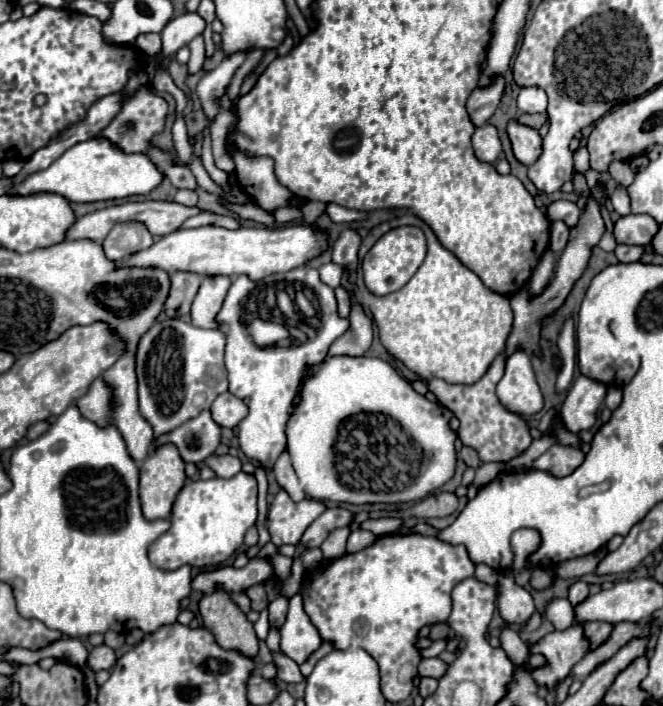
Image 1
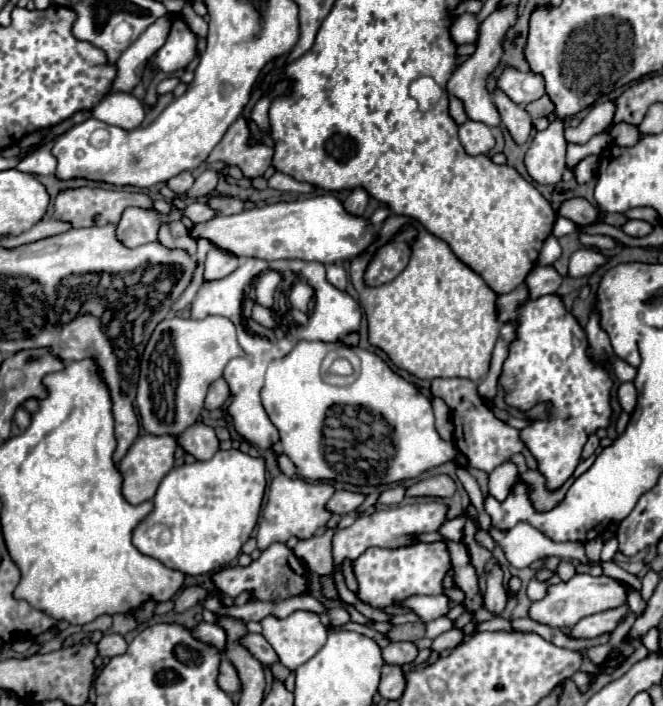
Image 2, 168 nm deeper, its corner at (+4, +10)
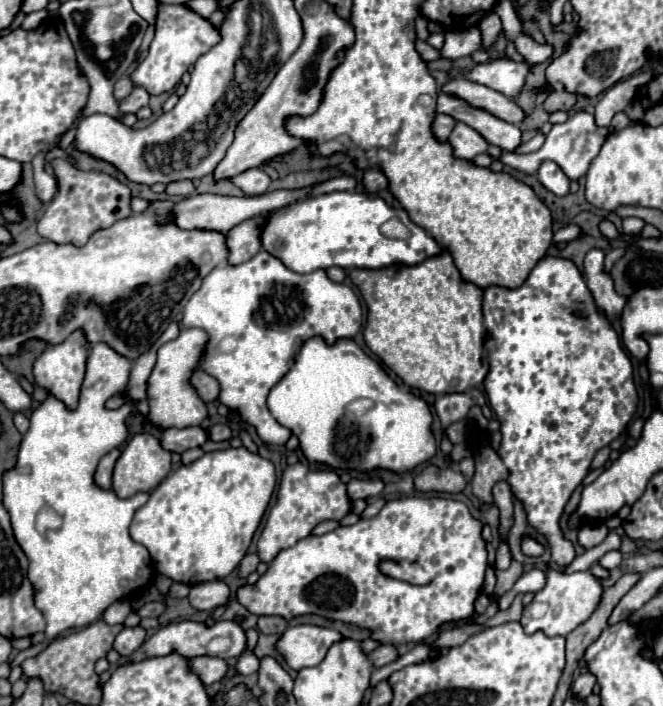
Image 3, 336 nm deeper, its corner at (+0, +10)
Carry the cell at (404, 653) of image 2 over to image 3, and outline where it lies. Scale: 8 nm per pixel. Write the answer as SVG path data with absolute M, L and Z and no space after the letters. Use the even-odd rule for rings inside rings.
M389 644L377 646L373 652L369 652L369 660L371 660L373 668L381 668L381 666L393 662L395 658L397 658L397 650L395 650L395 646L389 646Z

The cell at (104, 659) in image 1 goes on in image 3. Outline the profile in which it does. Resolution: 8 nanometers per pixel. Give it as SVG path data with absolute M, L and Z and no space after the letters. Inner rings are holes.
M135 626L135 628L123 628L117 638L115 638L115 644L113 648L121 654L121 656L129 656L131 652L135 652L143 640L145 640L145 634L147 630L143 626Z

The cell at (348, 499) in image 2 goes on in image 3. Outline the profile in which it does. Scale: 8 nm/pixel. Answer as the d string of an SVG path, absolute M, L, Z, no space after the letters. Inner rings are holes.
M353 478L347 484L347 492L349 492L351 500L359 500L359 498L371 498L371 496L381 494L383 486L385 484L381 480L359 480L359 478Z

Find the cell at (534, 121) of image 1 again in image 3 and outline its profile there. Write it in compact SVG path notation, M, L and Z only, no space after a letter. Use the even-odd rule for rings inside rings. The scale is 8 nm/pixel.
M557 86L551 94L549 94L549 98L545 100L545 104L543 104L543 108L547 110L547 112L555 112L555 110L571 110L573 106L575 106L575 102L577 102L577 94L573 94L573 92L567 92L565 88L561 88L561 86Z

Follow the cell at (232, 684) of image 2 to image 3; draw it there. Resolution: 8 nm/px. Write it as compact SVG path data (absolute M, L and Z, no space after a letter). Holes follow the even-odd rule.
M197 656L197 658L189 658L189 668L193 670L193 674L197 674L201 678L201 682L205 686L213 684L215 680L223 678L229 670L227 662L221 658L211 658L211 656Z

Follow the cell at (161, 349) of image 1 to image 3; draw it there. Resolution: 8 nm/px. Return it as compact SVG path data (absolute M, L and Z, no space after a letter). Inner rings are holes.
M183 328L179 338L167 342L157 352L157 366L149 378L149 422L163 428L187 428L199 426L207 418L207 406L197 392L189 386L189 376L199 364L199 356L207 344L207 334L199 328Z

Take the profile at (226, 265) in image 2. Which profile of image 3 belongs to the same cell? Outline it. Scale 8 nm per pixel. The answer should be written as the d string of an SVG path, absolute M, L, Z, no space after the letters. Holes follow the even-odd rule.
M259 214L257 218L249 218L227 232L231 264L247 262L249 258L253 258L253 254L261 250L261 230L267 222L269 222L269 214Z

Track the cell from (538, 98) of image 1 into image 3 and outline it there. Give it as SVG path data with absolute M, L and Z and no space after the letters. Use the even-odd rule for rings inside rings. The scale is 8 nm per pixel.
M495 60L491 64L477 64L471 70L463 72L465 80L483 84L491 90L513 98L525 86L525 78L531 72L533 64L527 62L513 62L513 60Z

